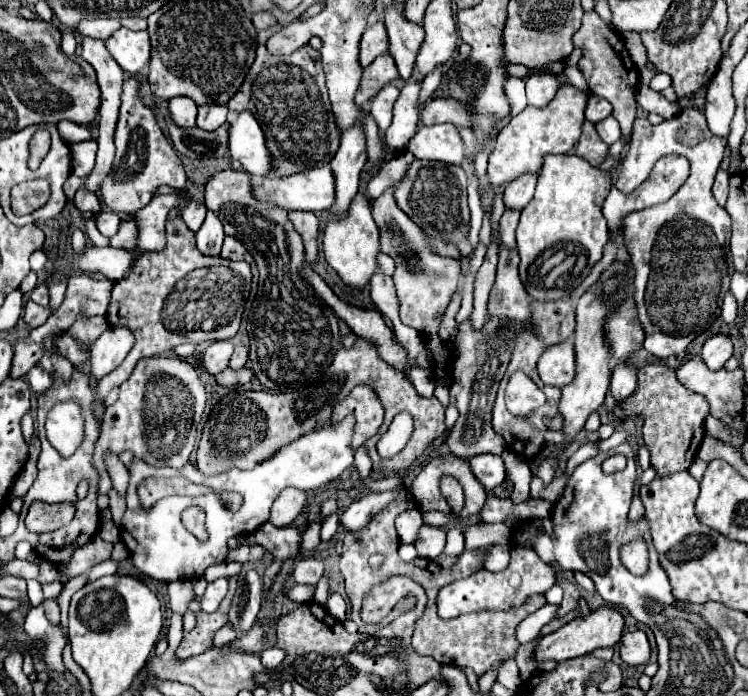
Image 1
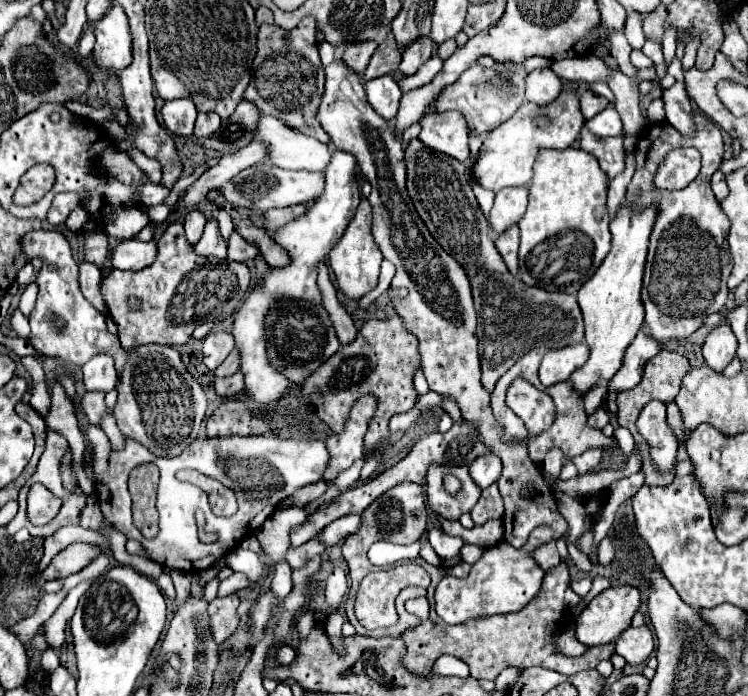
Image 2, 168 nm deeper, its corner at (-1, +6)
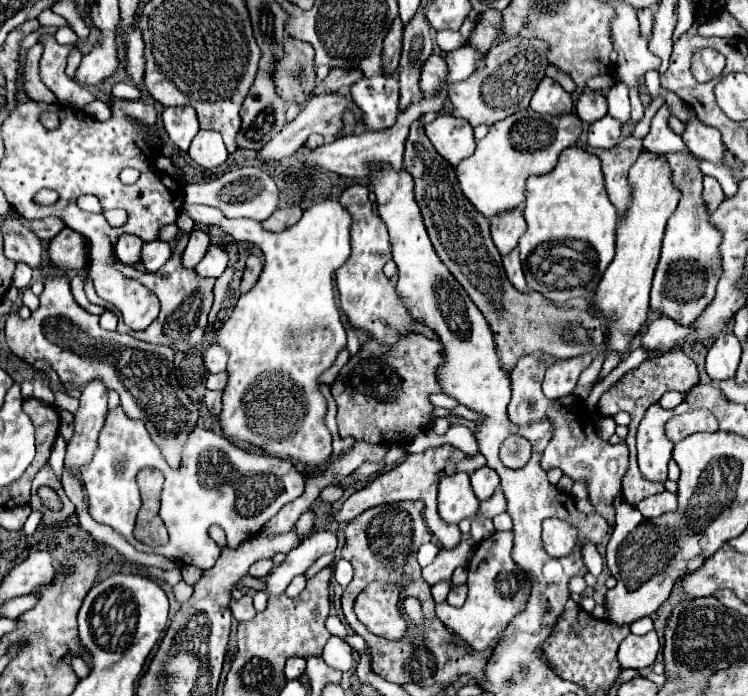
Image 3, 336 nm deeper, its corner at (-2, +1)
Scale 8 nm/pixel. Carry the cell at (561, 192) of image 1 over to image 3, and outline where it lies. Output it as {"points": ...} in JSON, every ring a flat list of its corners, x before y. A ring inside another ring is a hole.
{"points":[[577,146,563,150,557,166,551,172,543,176,531,176,527,180,525,196,523,216,527,220,527,232,519,240,519,250,529,288,557,304,565,304,571,298,587,298,587,294,599,284,603,270,609,266,615,254,617,210,607,198,599,158]]}

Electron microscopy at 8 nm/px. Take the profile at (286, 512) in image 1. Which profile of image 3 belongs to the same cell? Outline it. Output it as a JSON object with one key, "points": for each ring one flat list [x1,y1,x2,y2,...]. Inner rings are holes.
{"points":[[327,486,321,492,321,502,337,502,343,496,343,488,341,486]]}

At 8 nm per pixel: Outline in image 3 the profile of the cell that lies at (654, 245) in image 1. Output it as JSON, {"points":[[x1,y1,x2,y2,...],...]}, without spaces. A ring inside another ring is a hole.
{"points":[[683,152,667,154,665,158,673,172,671,176,673,186,681,192,681,200,665,228,661,258,651,286,651,312,655,316,673,318,681,326,691,326,715,298,715,286,723,272,719,254,723,238,721,232,709,220,707,206,701,198,703,192,703,172,699,170,701,158]]}

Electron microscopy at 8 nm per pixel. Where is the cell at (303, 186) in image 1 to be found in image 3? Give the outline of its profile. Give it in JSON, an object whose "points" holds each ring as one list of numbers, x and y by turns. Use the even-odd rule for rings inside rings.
{"points":[[243,166,225,172,221,178,215,178,207,184,187,184,185,202,189,204,207,204,219,208,227,218,251,218,257,222,267,220,279,206,279,188,275,180,261,168]]}

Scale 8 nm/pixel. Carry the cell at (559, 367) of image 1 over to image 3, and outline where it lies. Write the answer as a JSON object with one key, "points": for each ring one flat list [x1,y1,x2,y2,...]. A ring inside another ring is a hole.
{"points":[[581,354,575,358,567,358,567,360,555,360,545,372,545,380,543,380,545,396,561,398,561,396,573,394,581,370,587,368,591,360,593,360,591,354]]}

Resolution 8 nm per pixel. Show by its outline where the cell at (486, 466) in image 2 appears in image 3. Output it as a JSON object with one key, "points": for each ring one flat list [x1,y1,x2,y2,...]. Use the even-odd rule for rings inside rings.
{"points":[[483,466,471,474,471,486,473,486,473,492,479,500,487,500,495,492,495,488,499,486,499,476,493,468]]}

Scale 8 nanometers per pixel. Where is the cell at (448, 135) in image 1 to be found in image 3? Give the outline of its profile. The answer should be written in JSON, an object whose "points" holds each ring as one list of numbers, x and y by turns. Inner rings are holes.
{"points":[[439,114,431,124,425,126,425,134,435,150,451,164,457,166,461,160,475,152,473,128,467,120,451,114]]}

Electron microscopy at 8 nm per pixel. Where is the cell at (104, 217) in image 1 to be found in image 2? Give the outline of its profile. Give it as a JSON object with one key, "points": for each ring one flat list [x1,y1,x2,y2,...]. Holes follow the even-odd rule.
{"points":[[138,207,126,209,126,211,120,211,120,213,114,213,114,217,104,223,104,231,110,237,126,241,126,239,132,239,142,227,146,227,148,221,150,219,148,219,144,209,138,209]]}

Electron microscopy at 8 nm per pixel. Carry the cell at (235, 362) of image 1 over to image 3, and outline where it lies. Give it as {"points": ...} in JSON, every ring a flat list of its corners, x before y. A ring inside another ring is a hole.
{"points":[[219,372,219,374,211,374,207,378,207,388,209,390,223,390,227,386,227,372]]}

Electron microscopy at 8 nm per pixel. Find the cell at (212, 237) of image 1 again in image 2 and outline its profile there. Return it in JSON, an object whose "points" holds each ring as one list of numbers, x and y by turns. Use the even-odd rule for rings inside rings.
{"points":[[210,219,206,223,204,235,198,241,198,245,194,247,194,253,198,253,200,257,218,257,218,259,226,257,226,241,222,239,222,235,218,231,216,219]]}

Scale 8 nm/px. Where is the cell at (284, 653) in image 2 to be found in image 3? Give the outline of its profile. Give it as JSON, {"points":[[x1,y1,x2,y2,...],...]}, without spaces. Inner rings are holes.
{"points":[[289,658,285,664,285,676,287,680,299,678,305,672,305,658]]}

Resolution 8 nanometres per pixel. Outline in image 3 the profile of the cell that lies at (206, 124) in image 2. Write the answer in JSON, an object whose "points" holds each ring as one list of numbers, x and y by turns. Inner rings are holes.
{"points":[[199,130,189,146,189,156,203,168,219,168,227,160,227,148,215,130]]}

